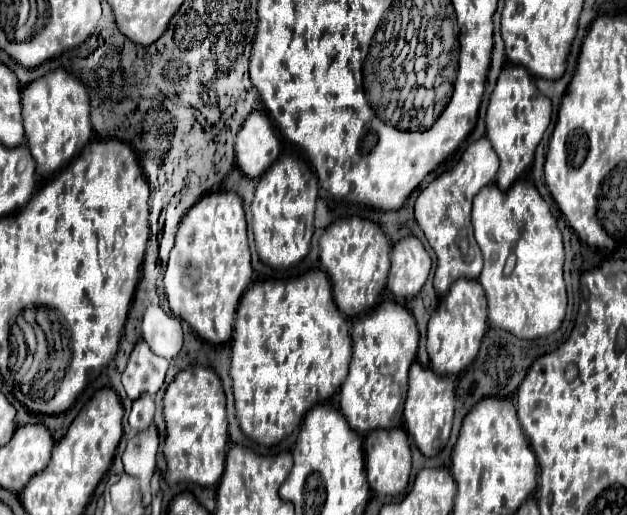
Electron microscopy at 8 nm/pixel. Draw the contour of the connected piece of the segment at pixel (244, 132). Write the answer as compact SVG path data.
M261 112L247 116L245 124L237 132L235 140L237 166L247 178L261 178L265 170L281 156L281 142L269 122Z

